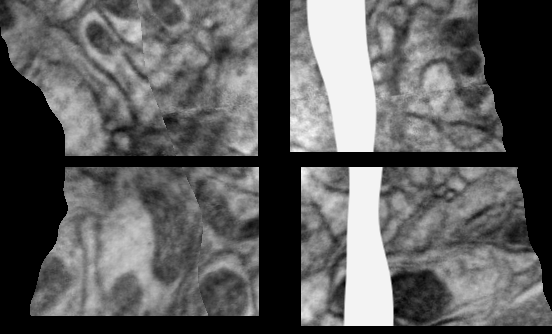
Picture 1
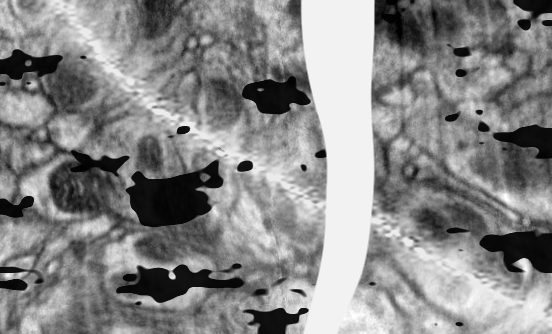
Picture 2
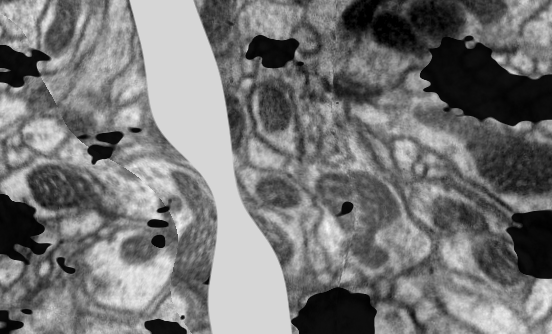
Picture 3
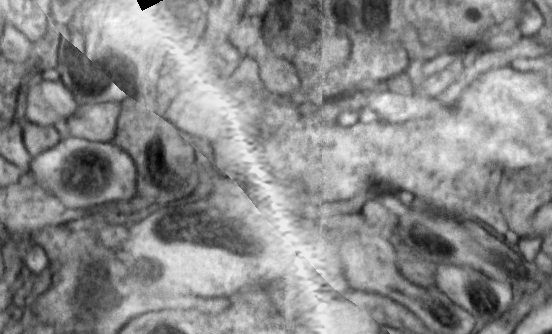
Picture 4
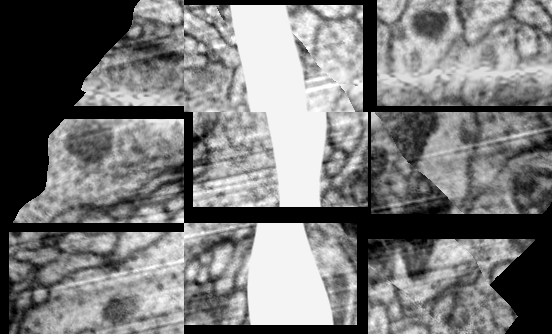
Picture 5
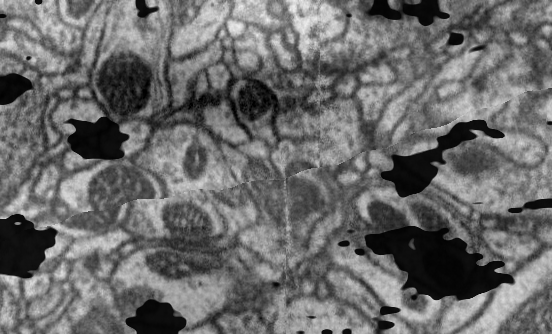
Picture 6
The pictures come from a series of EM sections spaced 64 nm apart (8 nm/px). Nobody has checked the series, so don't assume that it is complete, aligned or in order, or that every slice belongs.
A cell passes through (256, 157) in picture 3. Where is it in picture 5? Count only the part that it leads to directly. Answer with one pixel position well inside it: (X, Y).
(322, 89)

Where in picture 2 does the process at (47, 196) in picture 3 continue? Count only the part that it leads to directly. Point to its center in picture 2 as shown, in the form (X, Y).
(74, 187)

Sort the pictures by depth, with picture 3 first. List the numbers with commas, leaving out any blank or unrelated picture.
3, 2, 6, 1, 4, 5

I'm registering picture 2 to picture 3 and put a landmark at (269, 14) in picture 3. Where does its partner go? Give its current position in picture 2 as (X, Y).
(212, 7)

